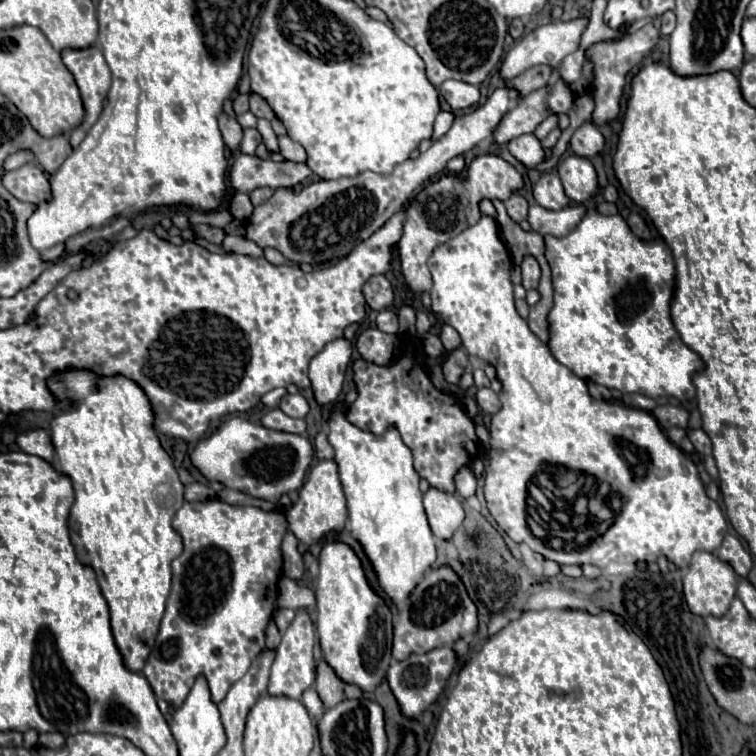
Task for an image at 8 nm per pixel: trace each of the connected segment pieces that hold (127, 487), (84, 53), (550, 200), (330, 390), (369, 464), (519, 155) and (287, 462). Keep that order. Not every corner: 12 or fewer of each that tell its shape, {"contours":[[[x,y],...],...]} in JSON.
{"contours":[[[57,372],[51,420],[123,664],[183,552],[183,484],[125,376]],[[97,46],[63,50],[85,106],[77,148],[103,110],[111,74]],[[541,174],[533,196],[547,210],[569,206],[561,180]],[[337,338],[309,364],[319,406],[341,394],[351,342]],[[341,404],[349,532],[399,604],[435,562],[413,454]],[[535,134],[513,138],[507,148],[527,168],[545,160]],[[233,416],[189,460],[207,480],[277,504],[313,446]]]}

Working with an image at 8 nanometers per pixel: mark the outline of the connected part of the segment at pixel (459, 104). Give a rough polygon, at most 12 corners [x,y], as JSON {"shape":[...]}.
{"shape":[[447,80],[439,94],[451,110],[469,108],[479,102],[477,86]]}

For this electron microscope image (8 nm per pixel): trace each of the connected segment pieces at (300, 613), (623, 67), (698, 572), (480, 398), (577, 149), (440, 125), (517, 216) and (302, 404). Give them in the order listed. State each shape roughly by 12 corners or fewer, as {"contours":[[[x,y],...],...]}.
{"contours":[[[307,610],[281,638],[267,692],[301,698],[315,682]],[[653,24],[585,50],[593,124],[621,112],[627,74],[657,44]],[[711,552],[693,554],[683,594],[695,616],[721,618],[737,574]],[[479,388],[475,398],[481,410],[495,414],[501,408],[491,388]],[[591,122],[573,132],[569,146],[577,156],[593,158],[605,138]],[[441,112],[435,120],[431,142],[439,140],[453,124],[451,112]],[[519,192],[505,200],[515,222],[527,218],[527,200]],[[285,394],[279,408],[291,418],[305,418],[309,404],[301,394]]]}

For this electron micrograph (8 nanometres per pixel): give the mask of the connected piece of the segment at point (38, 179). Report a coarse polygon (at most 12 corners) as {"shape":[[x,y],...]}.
{"shape":[[39,164],[5,172],[3,186],[23,202],[51,198]]}

